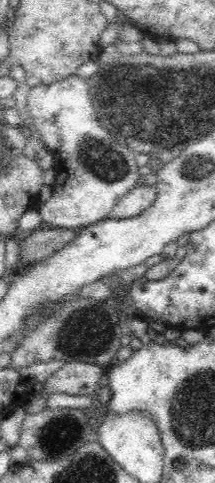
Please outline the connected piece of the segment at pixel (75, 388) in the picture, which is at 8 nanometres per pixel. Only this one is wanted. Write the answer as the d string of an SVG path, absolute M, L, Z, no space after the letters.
M81 361L67 362L46 380L43 393L46 396L51 393L89 395L95 399L99 378L104 369L106 368Z

